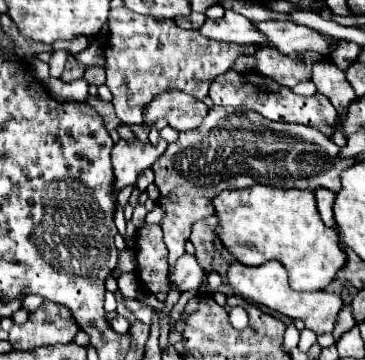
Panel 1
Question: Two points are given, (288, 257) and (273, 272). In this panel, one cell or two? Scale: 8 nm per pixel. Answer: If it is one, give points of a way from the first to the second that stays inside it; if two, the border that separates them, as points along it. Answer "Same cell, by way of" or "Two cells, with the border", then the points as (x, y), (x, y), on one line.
Two cells, with the border (237, 261), (246, 266), (259, 266), (270, 260), (279, 261), (287, 270), (288, 284), (291, 289), (300, 292), (324, 290)

